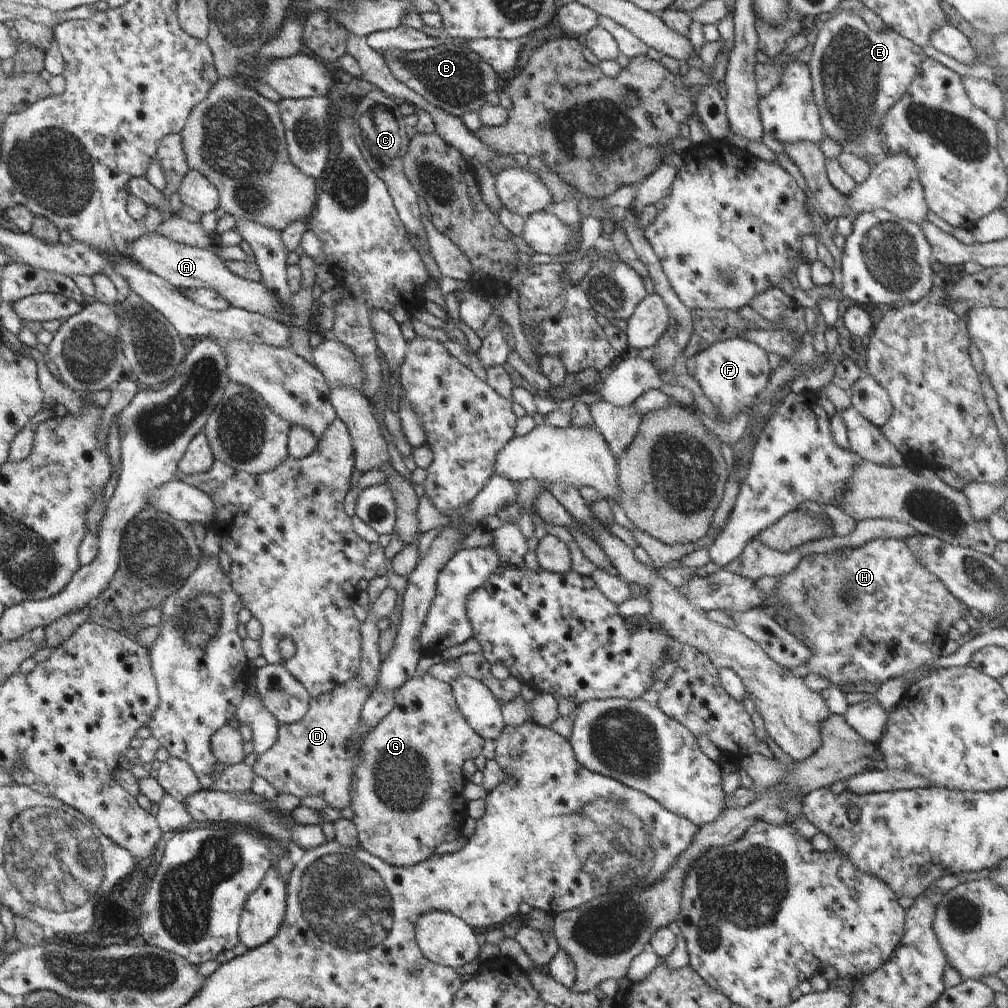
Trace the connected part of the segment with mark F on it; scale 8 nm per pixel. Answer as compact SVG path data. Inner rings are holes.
M742 338L711 344L694 358L697 363L693 377L702 386L706 397L722 412L722 417L714 419L730 418L742 412L742 408L749 410L753 398L762 392L772 372L767 352L756 343Z

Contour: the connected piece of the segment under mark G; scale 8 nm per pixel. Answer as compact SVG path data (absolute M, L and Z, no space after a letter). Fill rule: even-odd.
M428 674L422 676L414 675L412 678L406 679L400 688L395 690L395 706L383 717L374 729L367 732L362 738L362 747L360 749L363 761L357 766L353 776L353 784L351 785L351 808L354 810L352 822L357 828L357 837L359 846L366 852L375 857L381 858L389 865L395 867L409 867L416 863L425 861L434 854L435 848L442 842L450 842L456 840L462 833L462 827L467 816L467 800L464 799L464 786L467 782L462 774L462 764L466 760L474 760L477 756L482 755L482 749L486 742L479 734L476 734L472 727L466 722L462 713L457 708L452 687L445 682L432 678Z

